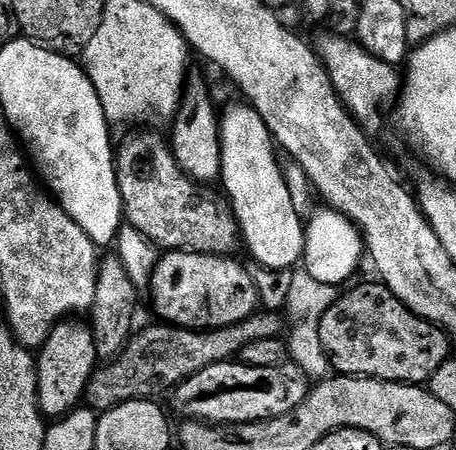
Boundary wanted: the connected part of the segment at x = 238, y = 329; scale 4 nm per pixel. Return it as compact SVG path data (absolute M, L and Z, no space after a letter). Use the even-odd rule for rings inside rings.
M256 311L241 323L210 331L166 323L155 323L159 325L151 325L143 330L140 328L118 357L104 364L107 365L104 369L103 366L96 368L87 385L86 404L95 411L106 411L121 403L158 398L158 393L166 389L167 392L174 390L188 377L197 375L197 371L205 371L205 367L216 365L218 361L238 358L243 349L249 347L249 343L257 343L257 339L282 338L285 333L284 314L263 312Z

